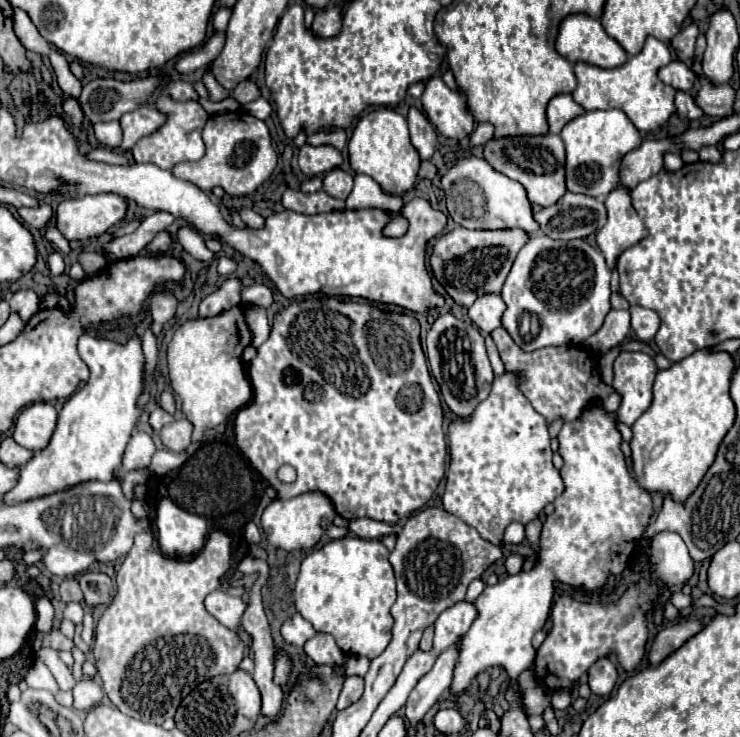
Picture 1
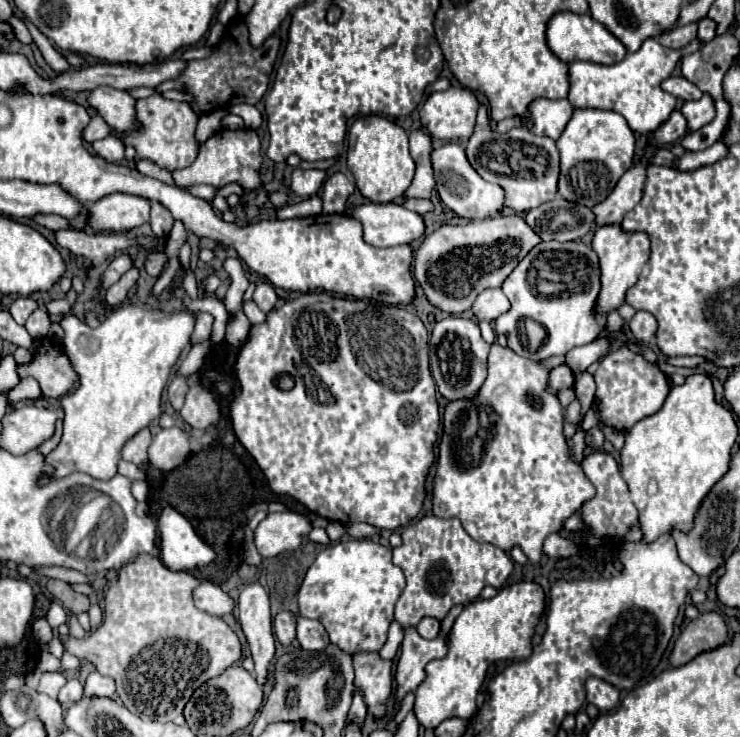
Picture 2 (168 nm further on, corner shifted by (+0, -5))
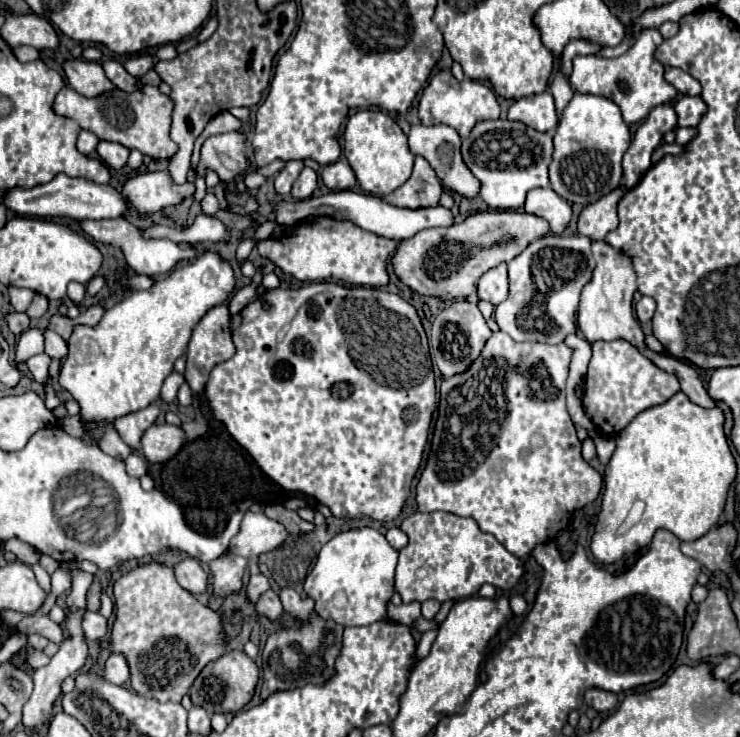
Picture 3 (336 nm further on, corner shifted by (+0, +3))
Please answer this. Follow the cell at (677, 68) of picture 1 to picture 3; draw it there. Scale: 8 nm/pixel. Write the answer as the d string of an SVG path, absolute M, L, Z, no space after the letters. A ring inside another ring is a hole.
M667 68L665 72L665 80L669 84L673 84L681 94L685 96L699 96L701 94L701 84L699 80L695 80L691 74L683 72L681 68Z

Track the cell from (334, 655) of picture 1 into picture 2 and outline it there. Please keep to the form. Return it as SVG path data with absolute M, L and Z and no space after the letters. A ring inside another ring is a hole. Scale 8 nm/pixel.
M297 616L297 640L301 648L309 652L319 652L323 650L323 646L329 644L325 628L317 620L301 618L301 616Z

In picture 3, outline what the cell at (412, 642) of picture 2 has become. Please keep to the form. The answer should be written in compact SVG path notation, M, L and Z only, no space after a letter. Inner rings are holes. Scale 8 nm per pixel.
M389 602L389 608L387 608L387 616L395 622L401 622L405 626L411 626L413 620L419 618L419 602L409 602L409 604L401 604L399 606L393 606Z

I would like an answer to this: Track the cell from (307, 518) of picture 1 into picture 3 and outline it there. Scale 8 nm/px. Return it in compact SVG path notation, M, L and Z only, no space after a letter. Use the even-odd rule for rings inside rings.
M247 510L237 536L231 538L229 550L233 554L253 558L275 550L285 538L287 530L283 528L283 524L267 518L263 512Z

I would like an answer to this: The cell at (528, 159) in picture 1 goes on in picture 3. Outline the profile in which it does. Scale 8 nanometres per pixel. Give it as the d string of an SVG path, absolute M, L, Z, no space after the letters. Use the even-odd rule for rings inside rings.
M485 120L463 138L461 154L465 166L479 180L479 196L493 210L521 210L525 194L533 188L547 188L547 168L553 154L551 134L537 132L523 122L511 120Z

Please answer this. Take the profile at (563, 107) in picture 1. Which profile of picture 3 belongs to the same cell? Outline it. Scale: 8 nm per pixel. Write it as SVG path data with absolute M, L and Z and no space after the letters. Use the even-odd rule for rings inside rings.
M551 92L531 94L527 98L517 100L509 108L509 120L519 120L539 132L549 132L557 126L557 112L553 104Z

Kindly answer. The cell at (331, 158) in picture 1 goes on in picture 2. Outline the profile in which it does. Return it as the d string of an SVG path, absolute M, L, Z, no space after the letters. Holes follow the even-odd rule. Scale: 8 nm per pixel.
M295 168L293 176L291 176L291 190L301 196L301 198L309 198L315 196L325 180L325 170L301 170Z

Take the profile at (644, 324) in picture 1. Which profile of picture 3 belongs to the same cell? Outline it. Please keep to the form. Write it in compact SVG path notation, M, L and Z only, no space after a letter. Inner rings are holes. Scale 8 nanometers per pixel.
M643 296L643 298L637 302L635 312L637 312L639 322L651 322L653 312L655 312L655 300L649 298L649 296Z

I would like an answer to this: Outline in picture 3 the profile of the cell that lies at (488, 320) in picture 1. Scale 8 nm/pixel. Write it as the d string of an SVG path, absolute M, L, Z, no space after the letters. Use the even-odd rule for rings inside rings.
M499 264L479 278L477 292L481 300L489 300L493 306L497 306L507 298L507 286L507 264Z

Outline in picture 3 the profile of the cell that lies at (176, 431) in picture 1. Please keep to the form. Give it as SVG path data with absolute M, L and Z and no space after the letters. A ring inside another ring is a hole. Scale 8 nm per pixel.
M153 424L141 438L141 452L153 464L173 458L183 444L183 430L173 424Z

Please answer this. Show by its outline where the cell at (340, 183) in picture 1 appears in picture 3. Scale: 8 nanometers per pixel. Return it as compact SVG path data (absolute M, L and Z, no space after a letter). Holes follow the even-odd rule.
M343 158L323 168L321 180L323 180L323 184L325 184L329 190L333 190L333 192L351 190L351 188L357 186L357 178L355 178L351 166L347 164L347 160L343 160Z

